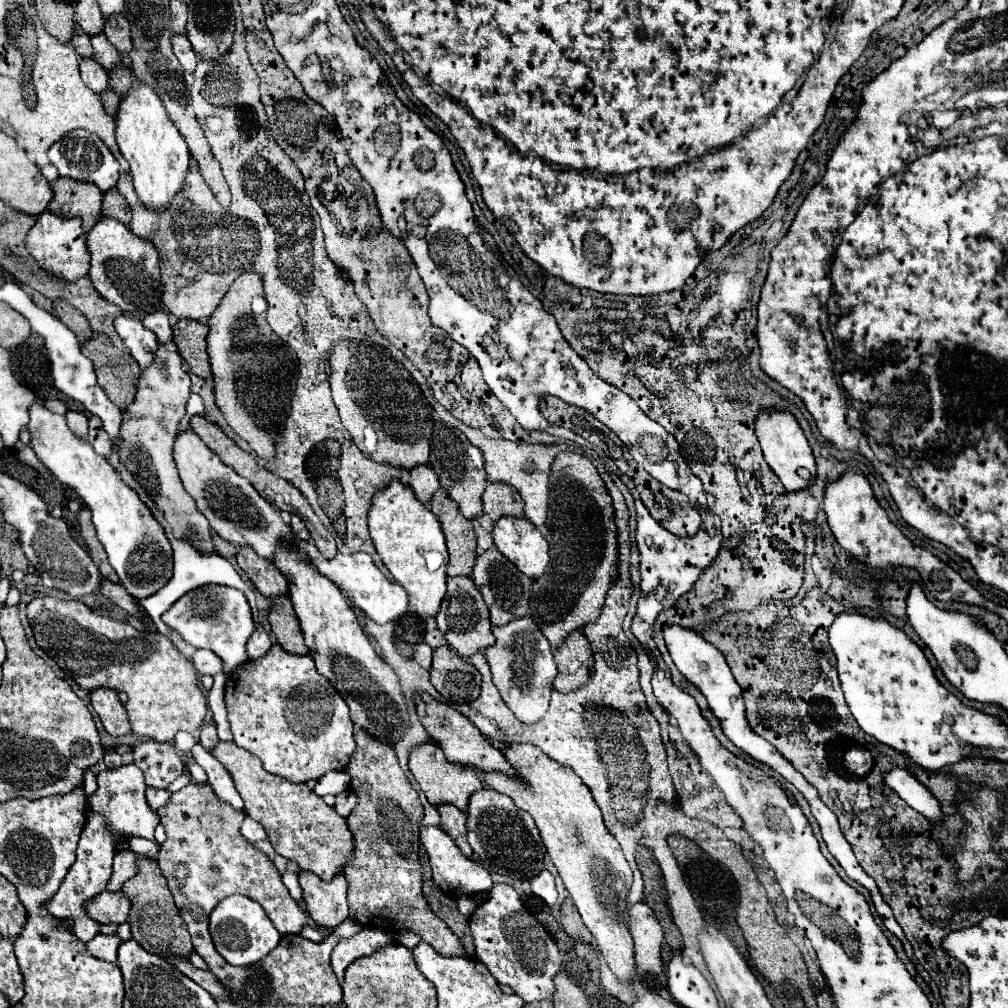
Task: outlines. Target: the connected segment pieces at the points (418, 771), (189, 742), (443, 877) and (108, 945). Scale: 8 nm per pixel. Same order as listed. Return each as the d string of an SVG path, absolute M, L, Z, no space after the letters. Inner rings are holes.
M426 743L422 747L416 747L410 753L410 763L408 765L410 765L410 771L412 771L414 779L418 781L420 789L426 793L426 799L434 807L450 803L450 805L456 805L460 811L466 811L470 795L484 789L484 783L482 783L482 779L480 779L480 775L476 771L470 771L470 769L456 767L456 765L448 763L442 749L436 743Z
M180 731L180 735L176 735L174 743L176 743L176 749L178 749L182 755L190 755L190 753L192 753L192 747L194 747L198 741L196 741L190 733Z
M424 827L422 833L420 833L420 841L424 843L426 851L428 851L428 857L430 857L430 867L432 867L432 877L434 877L434 883L450 897L460 897L460 895L476 895L476 893L484 893L484 891L490 891L492 889L492 879L490 879L490 873L470 861L468 857L464 857L460 853L460 849L456 847L456 843L448 837L446 831L442 831L440 827Z
M98 933L98 935L96 935L92 941L88 941L86 945L88 945L88 951L90 951L92 955L96 955L98 959L104 959L104 961L114 963L114 961L116 961L116 951L118 951L120 939L118 939L116 935L110 937L110 935Z

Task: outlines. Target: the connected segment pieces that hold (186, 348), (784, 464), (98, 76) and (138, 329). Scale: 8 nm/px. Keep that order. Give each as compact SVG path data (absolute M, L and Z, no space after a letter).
M180 319L174 325L174 343L182 359L190 365L190 371L202 379L208 379L210 363L206 355L206 335L208 327L194 319Z
M762 409L760 415L756 417L756 437L762 445L766 463L772 467L772 471L778 475L778 479L784 483L788 491L800 491L812 485L816 477L816 463L814 463L812 447L808 445L796 417L790 411Z
M80 59L80 73L82 81L94 91L94 93L104 93L108 87L108 71L96 63L94 59Z
M122 313L116 317L116 331L122 337L124 345L130 349L132 357L138 361L140 369L148 367L152 361L152 351L156 351L156 335L148 331L138 317L132 317L130 313Z

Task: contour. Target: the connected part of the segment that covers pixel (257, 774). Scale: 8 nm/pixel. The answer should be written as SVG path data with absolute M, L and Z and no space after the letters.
M220 741L212 749L212 755L230 771L236 789L244 799L244 813L264 825L278 855L296 861L302 871L312 871L324 881L332 881L332 877L336 877L350 859L354 859L354 839L346 817L328 807L322 797L308 789L306 783L296 785L280 775L268 773L256 755L234 743Z

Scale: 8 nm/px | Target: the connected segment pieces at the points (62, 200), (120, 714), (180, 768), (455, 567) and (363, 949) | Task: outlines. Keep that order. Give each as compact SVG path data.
M58 177L50 183L50 187L54 195L48 209L58 217L80 217L82 229L88 233L100 219L100 189L92 183L74 181L68 177Z
M96 689L90 693L90 701L94 711L98 713L104 729L110 735L128 735L130 733L130 721L126 715L124 705L118 699L116 691L108 689Z
M138 739L132 747L132 755L134 765L144 773L148 787L166 789L176 777L184 773L184 763L170 743Z
M444 489L436 491L430 503L430 511L440 519L442 531L446 535L446 545L450 553L448 575L468 577L476 561L476 535L472 523L460 513L456 503L448 497Z
M364 927L356 935L340 939L332 951L332 961L330 961L338 981L342 983L344 971L352 961L366 957L366 955L372 955L390 943L396 943L396 939L392 935L388 935L386 931L376 929L376 927Z

